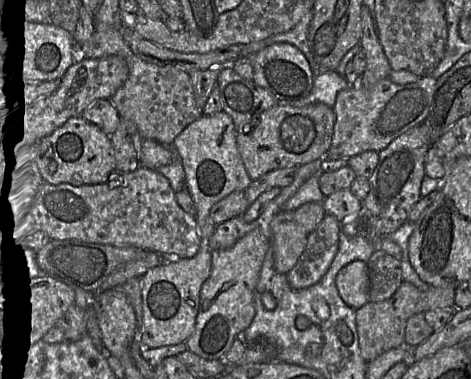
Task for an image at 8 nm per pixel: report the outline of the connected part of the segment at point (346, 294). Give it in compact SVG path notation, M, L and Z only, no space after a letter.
M355 260L343 267L336 276L336 286L342 300L354 310L369 301L369 269L366 262Z

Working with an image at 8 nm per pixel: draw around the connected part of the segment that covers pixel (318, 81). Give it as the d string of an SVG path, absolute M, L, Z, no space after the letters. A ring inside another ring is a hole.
M360 43L351 48L341 59L336 71L326 71L315 75L312 90L305 99L298 102L278 102L278 104L308 105L312 103L324 103L333 108L338 93L349 86L345 77L342 77L340 74L343 73L346 65L352 61L361 49Z

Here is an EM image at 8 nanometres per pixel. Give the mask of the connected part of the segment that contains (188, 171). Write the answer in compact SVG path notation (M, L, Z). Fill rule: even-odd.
M220 111L211 116L202 115L185 127L172 144L183 164L186 189L195 203L198 231L205 243L216 228L210 218L212 206L232 192L245 191L252 182L238 151L236 134L232 118Z

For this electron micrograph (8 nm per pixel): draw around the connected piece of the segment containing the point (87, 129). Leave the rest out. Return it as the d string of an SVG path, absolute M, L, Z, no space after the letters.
M82 115L72 117L40 142L39 169L44 183L50 185L102 184L116 171L115 152L111 137Z

